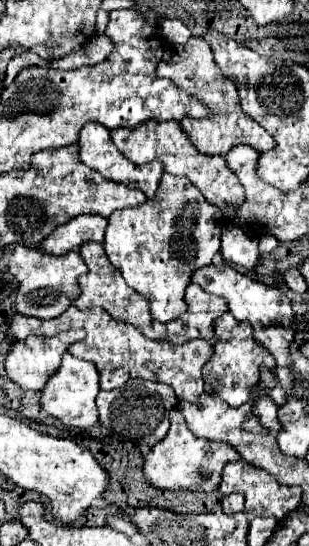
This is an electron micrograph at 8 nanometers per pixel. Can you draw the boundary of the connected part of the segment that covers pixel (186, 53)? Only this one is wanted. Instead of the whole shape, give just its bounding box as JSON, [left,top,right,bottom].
[157,38,275,156]

